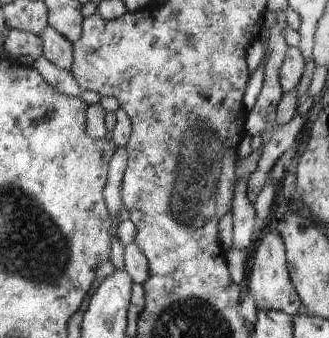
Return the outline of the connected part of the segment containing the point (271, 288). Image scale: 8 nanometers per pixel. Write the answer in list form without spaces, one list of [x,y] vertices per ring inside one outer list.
[[[273,227],[266,234],[257,248],[255,255],[246,283],[248,291],[254,295],[257,309],[283,311],[292,317],[300,313],[302,306],[301,299],[296,293],[294,284],[290,279],[285,245],[280,228]]]

